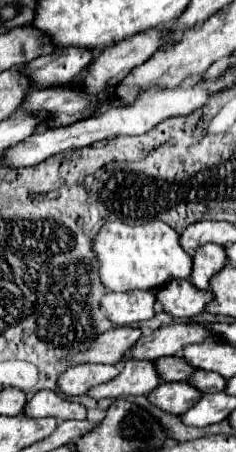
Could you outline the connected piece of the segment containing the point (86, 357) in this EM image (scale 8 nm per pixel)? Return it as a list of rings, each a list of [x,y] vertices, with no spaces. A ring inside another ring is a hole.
[[[117,327],[109,329],[107,333],[99,335],[93,345],[75,357],[71,357],[75,363],[109,363],[117,365],[123,363],[123,351],[127,347],[133,347],[141,337],[139,327]]]

